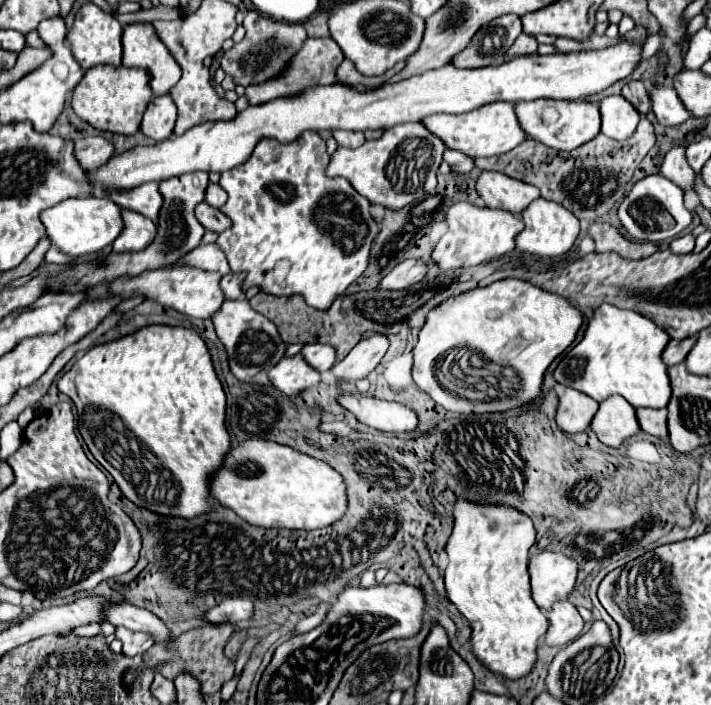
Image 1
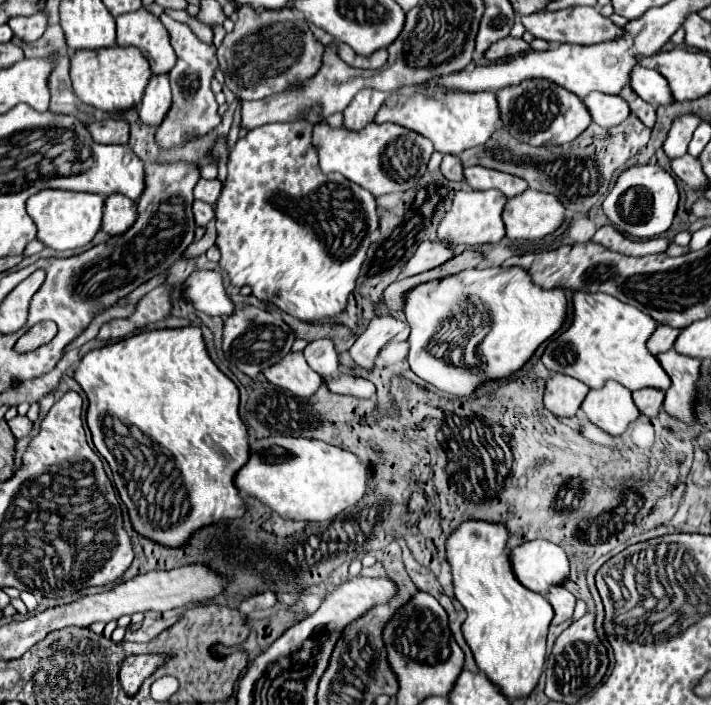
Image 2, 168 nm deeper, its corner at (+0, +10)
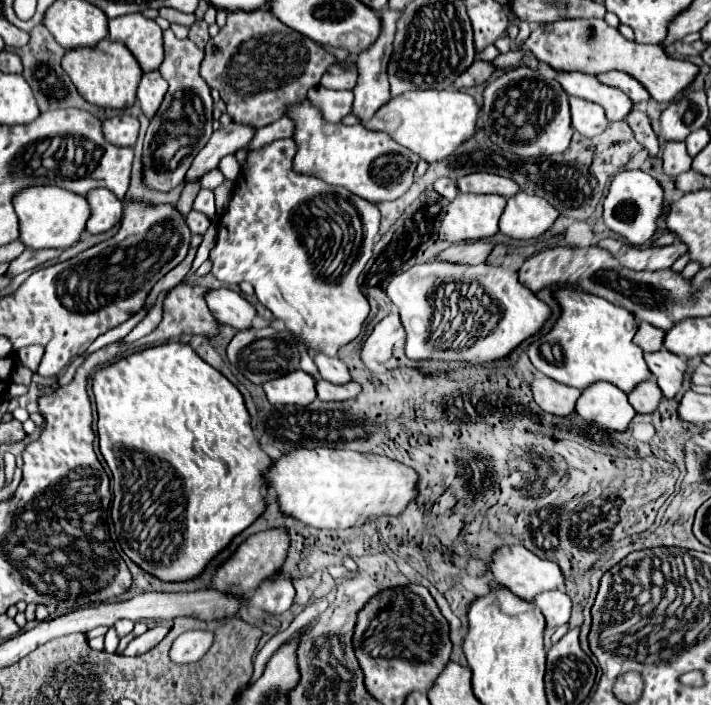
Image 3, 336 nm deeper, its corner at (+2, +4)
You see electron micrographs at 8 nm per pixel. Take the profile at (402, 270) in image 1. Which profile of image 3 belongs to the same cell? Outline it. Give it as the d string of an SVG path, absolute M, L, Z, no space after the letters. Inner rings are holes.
M474 242L474 244L454 244L450 248L446 248L444 252L440 252L438 256L434 256L432 260L442 260L442 262L450 262L450 264L478 264L484 262L486 256L490 254L492 244L486 242Z

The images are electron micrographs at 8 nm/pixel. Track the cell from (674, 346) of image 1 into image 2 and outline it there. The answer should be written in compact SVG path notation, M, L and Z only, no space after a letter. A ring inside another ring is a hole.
M658 324L658 328L652 332L652 336L648 338L646 346L652 354L660 354L660 352L668 352L674 344L678 336L678 330L676 328L670 328L666 324Z

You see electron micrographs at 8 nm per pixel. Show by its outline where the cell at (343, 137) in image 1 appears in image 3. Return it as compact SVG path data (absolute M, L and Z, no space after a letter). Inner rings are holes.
M382 10L380 18L382 18L382 34L378 36L378 40L368 50L364 50L358 56L358 84L354 88L352 114L356 118L360 118L360 122L368 122L378 112L378 108L390 100L390 88L388 88L388 78L386 78L386 64L388 64L388 58L392 54L392 40L394 40L396 22L400 18L400 12L396 12L396 10Z

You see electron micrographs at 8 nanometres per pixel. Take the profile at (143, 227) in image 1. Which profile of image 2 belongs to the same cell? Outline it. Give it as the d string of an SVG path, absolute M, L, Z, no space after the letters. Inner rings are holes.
M110 194L104 202L104 214L102 214L102 230L116 236L124 234L136 220L136 204L122 196L122 194Z

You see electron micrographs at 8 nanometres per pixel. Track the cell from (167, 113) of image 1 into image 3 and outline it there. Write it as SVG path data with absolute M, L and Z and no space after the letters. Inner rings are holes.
M158 70L142 76L142 82L138 86L138 104L146 118L152 118L156 114L166 90L168 90L168 84L164 82Z

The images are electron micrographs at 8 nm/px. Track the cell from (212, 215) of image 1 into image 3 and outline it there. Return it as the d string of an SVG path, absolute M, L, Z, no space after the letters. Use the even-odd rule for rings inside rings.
M190 210L188 216L186 216L186 224L188 224L188 228L190 228L192 234L204 236L204 232L210 226L210 218L204 216L204 214L200 214L200 212L196 212L196 210Z

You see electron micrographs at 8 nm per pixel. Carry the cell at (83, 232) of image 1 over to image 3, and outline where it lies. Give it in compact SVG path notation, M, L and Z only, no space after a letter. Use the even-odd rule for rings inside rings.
M34 186L14 196L14 210L20 218L20 240L34 250L58 248L68 250L80 242L84 224L90 218L90 206L84 196L56 188L56 186Z

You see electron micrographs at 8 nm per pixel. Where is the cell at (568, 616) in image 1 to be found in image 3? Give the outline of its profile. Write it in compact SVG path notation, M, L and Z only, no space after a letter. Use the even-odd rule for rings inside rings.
M560 590L538 594L534 598L534 604L542 610L548 628L558 628L560 624L564 624L564 622L570 620L572 600L568 598L568 594L560 592Z

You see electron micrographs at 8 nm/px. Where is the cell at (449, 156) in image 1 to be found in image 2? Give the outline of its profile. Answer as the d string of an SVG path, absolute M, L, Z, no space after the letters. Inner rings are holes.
M444 156L442 164L440 164L440 172L442 172L442 176L446 176L446 180L452 180L452 182L464 180L464 170L456 156Z

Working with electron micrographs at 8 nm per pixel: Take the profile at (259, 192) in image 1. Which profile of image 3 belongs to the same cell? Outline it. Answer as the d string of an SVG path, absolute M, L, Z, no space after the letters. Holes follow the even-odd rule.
M284 138L284 140L276 140L272 142L272 146L266 146L264 150L250 150L248 156L246 156L246 162L240 164L240 174L234 182L234 194L232 194L232 200L224 212L224 216L220 218L220 226L226 230L226 232L218 232L218 238L216 238L216 244L210 252L210 260L212 260L212 274L226 282L226 284L240 284L240 282L250 282L254 286L254 292L256 292L256 298L260 300L262 306L266 306L274 318L282 320L284 326L298 334L300 336L300 342L308 348L308 350L314 350L314 352L324 352L328 356L336 356L338 348L348 344L350 340L354 340L358 334L360 334L360 328L362 328L362 322L366 320L368 312L370 312L370 306L368 306L368 300L362 296L360 288L358 288L358 276L362 272L362 268L366 266L366 262L370 260L372 256L372 246L374 246L374 238L378 234L378 224L380 224L380 210L356 196L356 194L350 194L346 188L340 188L340 186L332 186L332 184L324 184L320 178L312 178L312 176L306 176L306 174L296 174L292 170L292 158L296 154L296 142L294 138Z

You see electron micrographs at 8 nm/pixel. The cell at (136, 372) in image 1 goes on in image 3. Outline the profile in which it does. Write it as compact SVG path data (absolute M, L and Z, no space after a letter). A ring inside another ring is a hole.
M166 342L166 344L150 346L140 352L130 354L126 358L120 358L118 362L114 362L110 366L96 370L92 374L92 392L96 396L100 452L112 470L112 520L114 520L114 528L116 528L122 550L142 570L148 570L150 574L158 576L160 580L176 582L176 580L188 580L188 578L198 576L204 570L204 566L224 546L228 546L228 542L238 532L248 528L264 512L264 496L262 496L262 478L260 476L264 474L264 470L270 468L272 460L260 450L260 444L252 434L250 416L244 406L242 394L226 376L222 376L216 368L206 364L186 342Z

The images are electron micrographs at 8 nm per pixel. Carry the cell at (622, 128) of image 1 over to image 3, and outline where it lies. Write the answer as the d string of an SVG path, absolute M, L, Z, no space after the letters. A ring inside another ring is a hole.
M570 98L570 110L572 110L572 126L582 136L596 136L608 128L608 118L604 114L604 108L582 100L582 98Z

